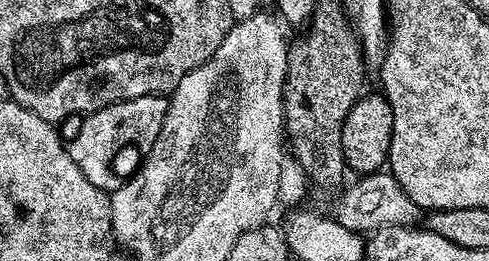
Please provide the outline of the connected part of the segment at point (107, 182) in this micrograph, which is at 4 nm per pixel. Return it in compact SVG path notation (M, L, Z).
M148 95L134 99L122 99L120 103L112 103L98 111L90 111L80 120L77 135L68 140L67 150L71 161L79 165L83 177L91 181L99 189L107 193L118 191L121 188L122 178L117 178L112 168L117 154L125 147L133 144L142 149L155 145L159 137L159 129L163 129L163 117L167 117L169 100L163 95Z

